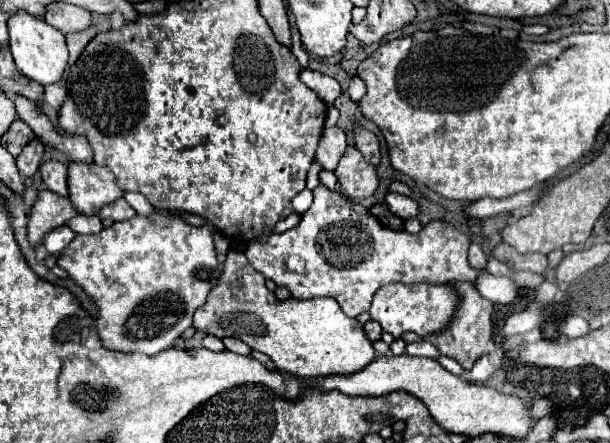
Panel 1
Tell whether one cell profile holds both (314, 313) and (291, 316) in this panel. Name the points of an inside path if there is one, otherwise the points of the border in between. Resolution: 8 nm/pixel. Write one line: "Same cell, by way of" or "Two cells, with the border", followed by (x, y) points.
Same cell, by way of (303, 310)

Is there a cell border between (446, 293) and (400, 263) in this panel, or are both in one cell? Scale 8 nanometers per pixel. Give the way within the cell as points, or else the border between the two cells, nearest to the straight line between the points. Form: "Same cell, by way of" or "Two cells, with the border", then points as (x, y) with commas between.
Two cells, with the border (369, 311), (374, 294), (382, 286), (389, 283), (403, 282), (409, 285), (416, 282), (453, 283)

